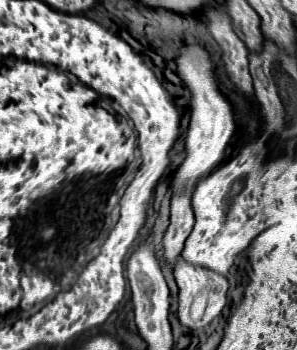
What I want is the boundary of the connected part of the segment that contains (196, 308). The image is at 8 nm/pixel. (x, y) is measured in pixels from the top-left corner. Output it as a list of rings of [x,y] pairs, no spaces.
[[[181,254],[175,258],[173,276],[179,286],[179,312],[177,312],[177,316],[183,326],[203,328],[215,316],[221,314],[221,310],[227,304],[227,288],[229,288],[229,282],[225,276],[219,276],[219,272],[211,272],[209,268],[195,268],[193,264],[187,264]]]

